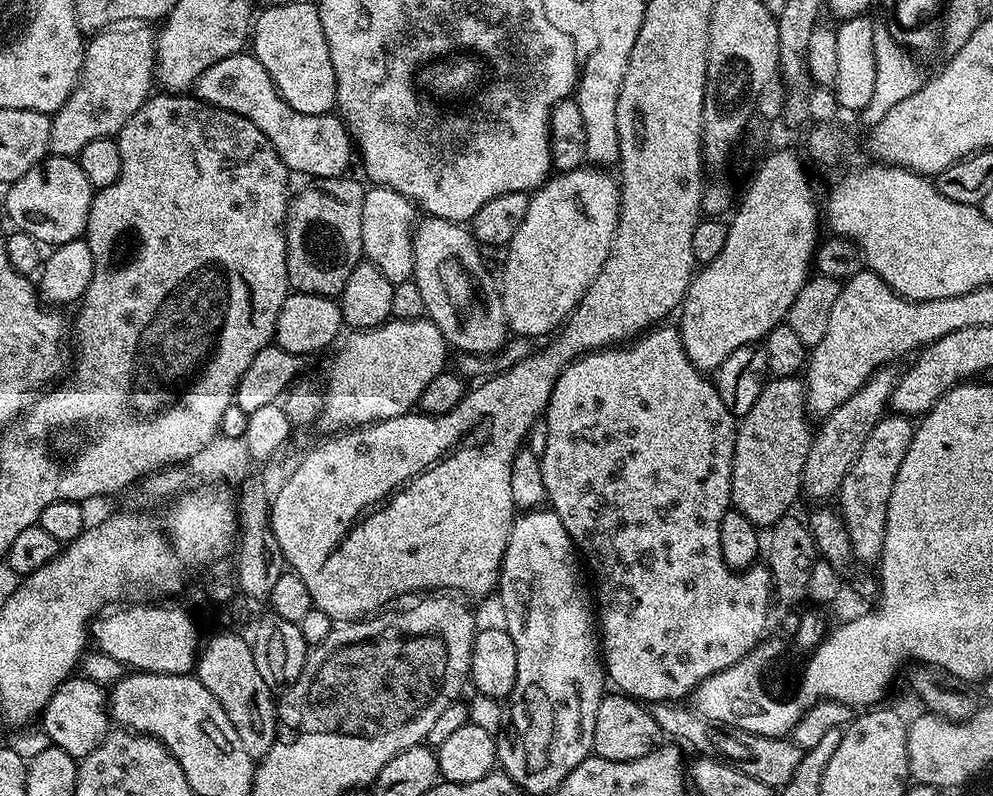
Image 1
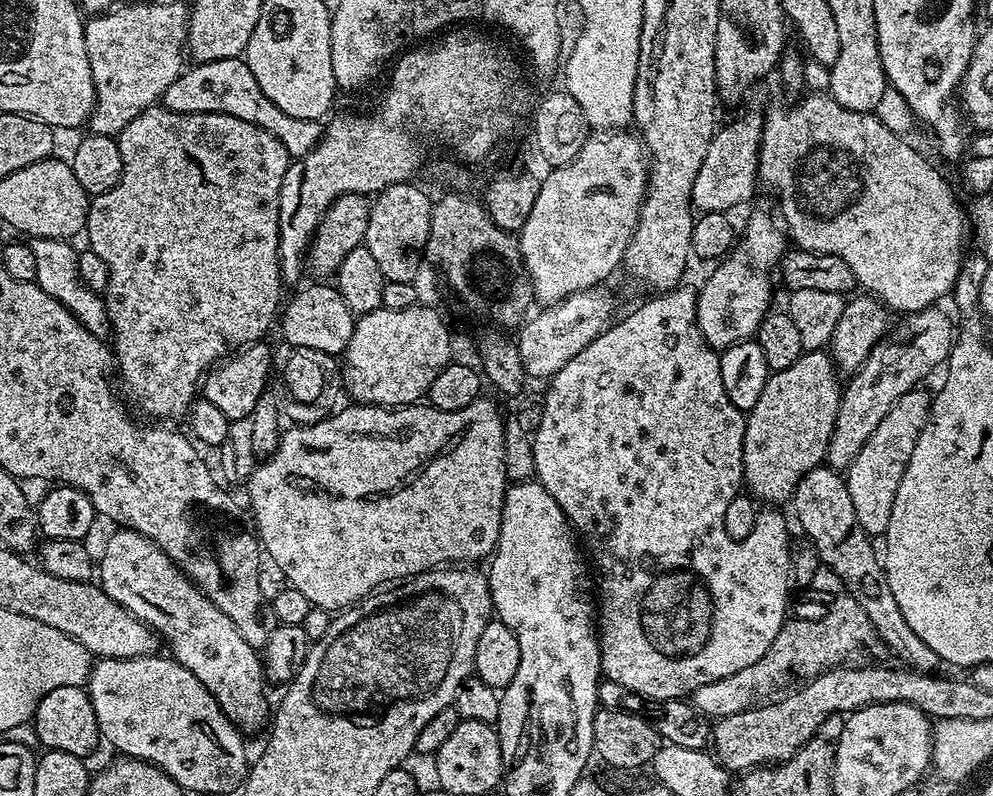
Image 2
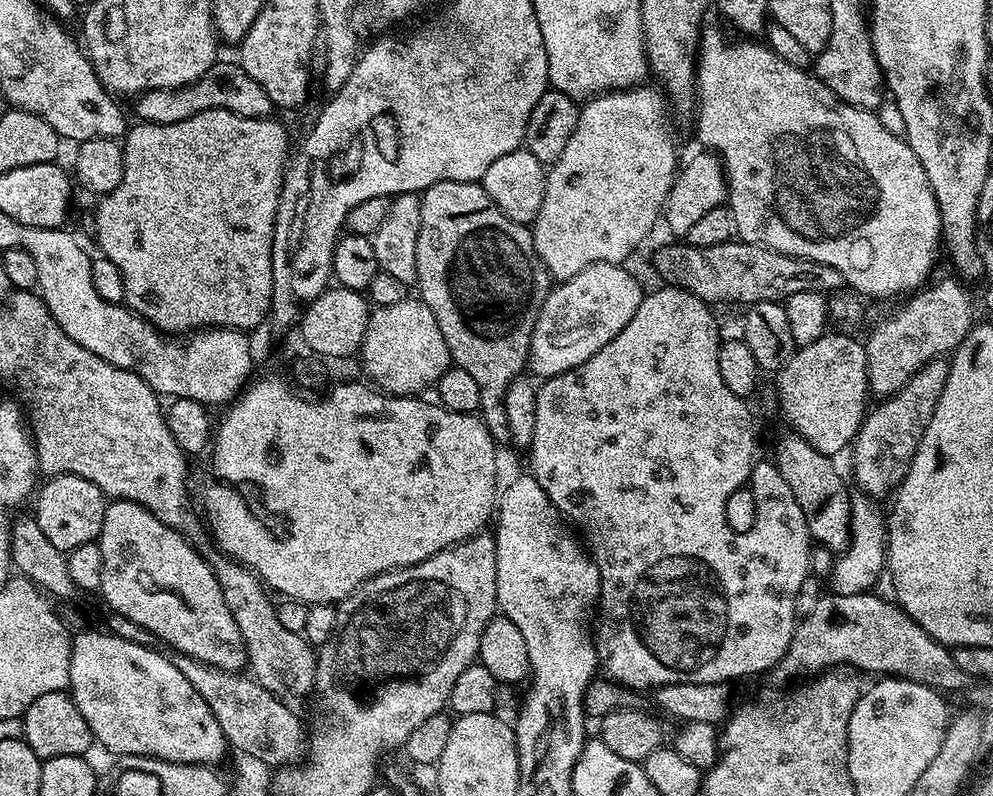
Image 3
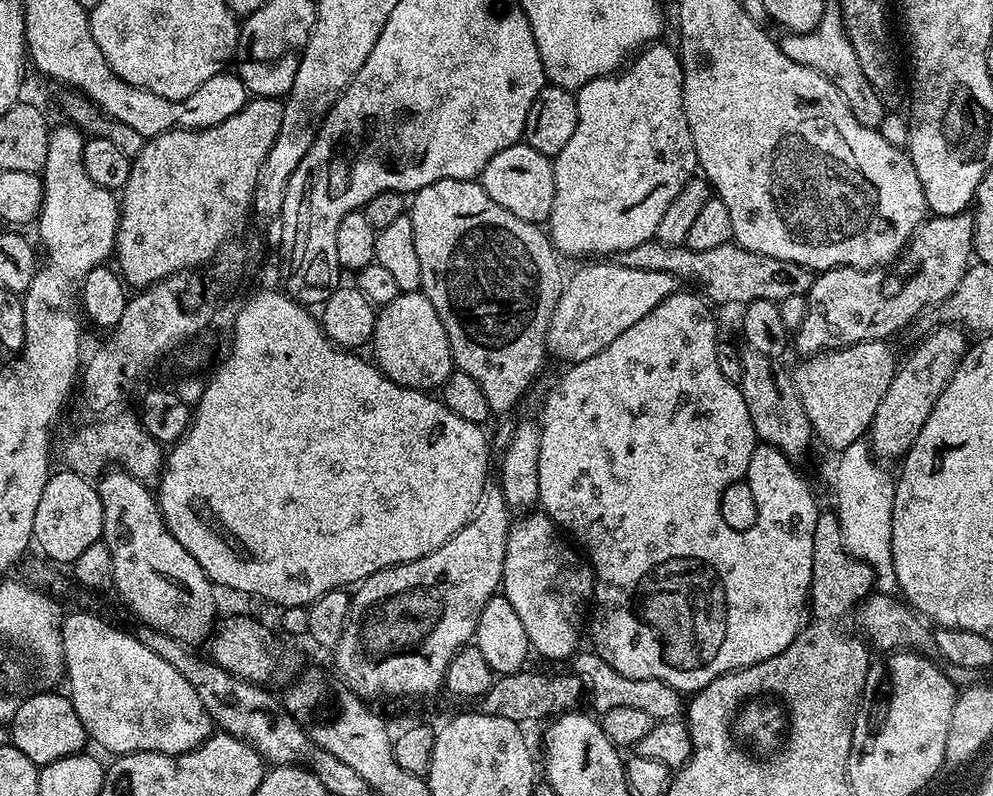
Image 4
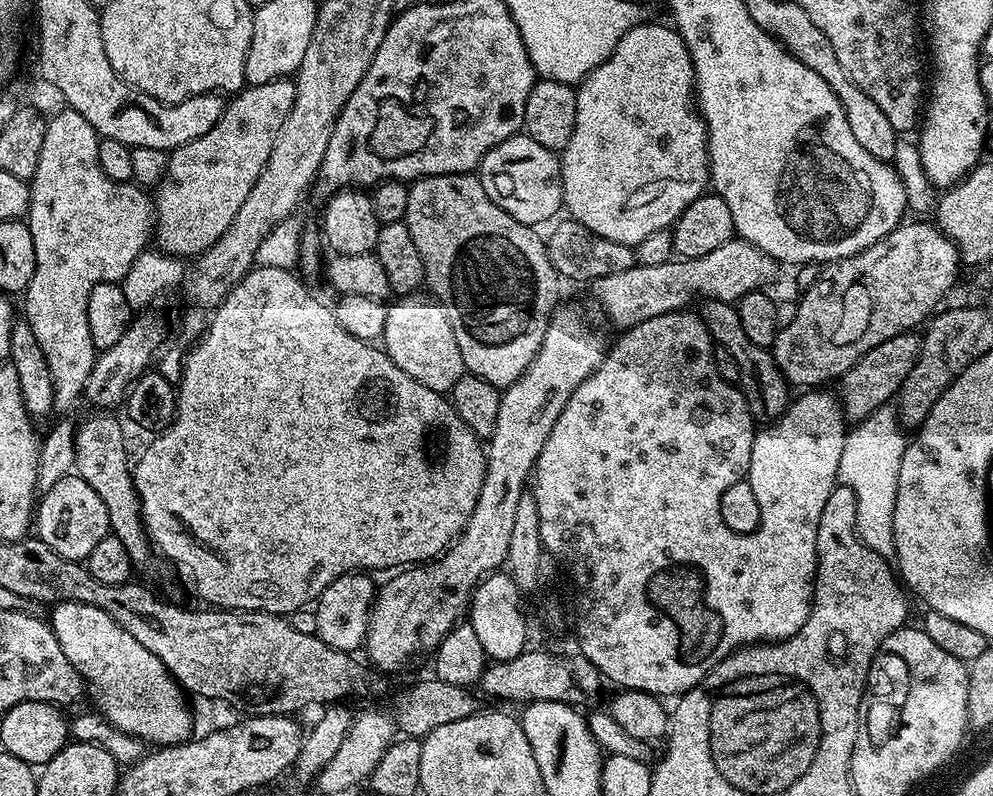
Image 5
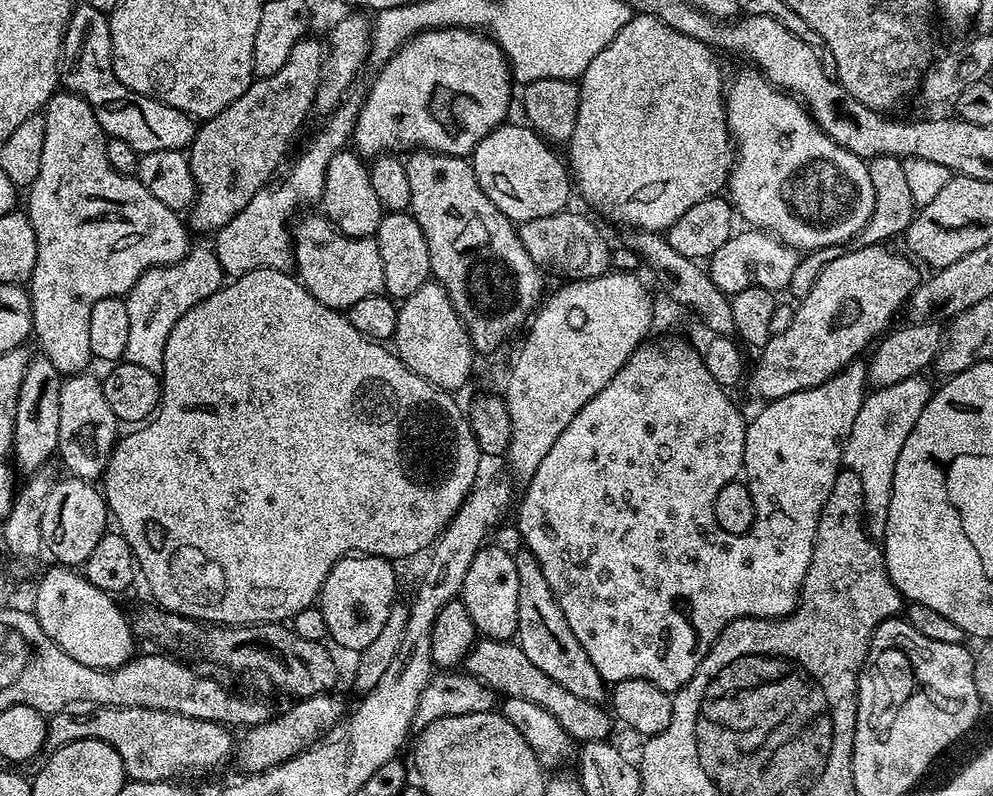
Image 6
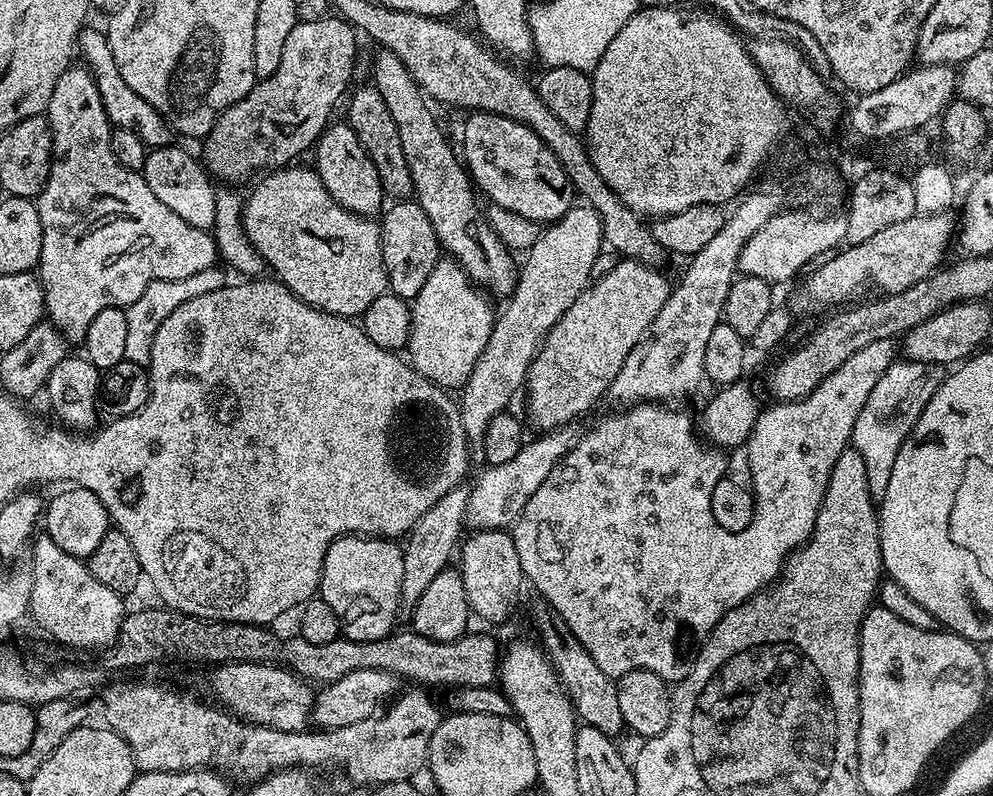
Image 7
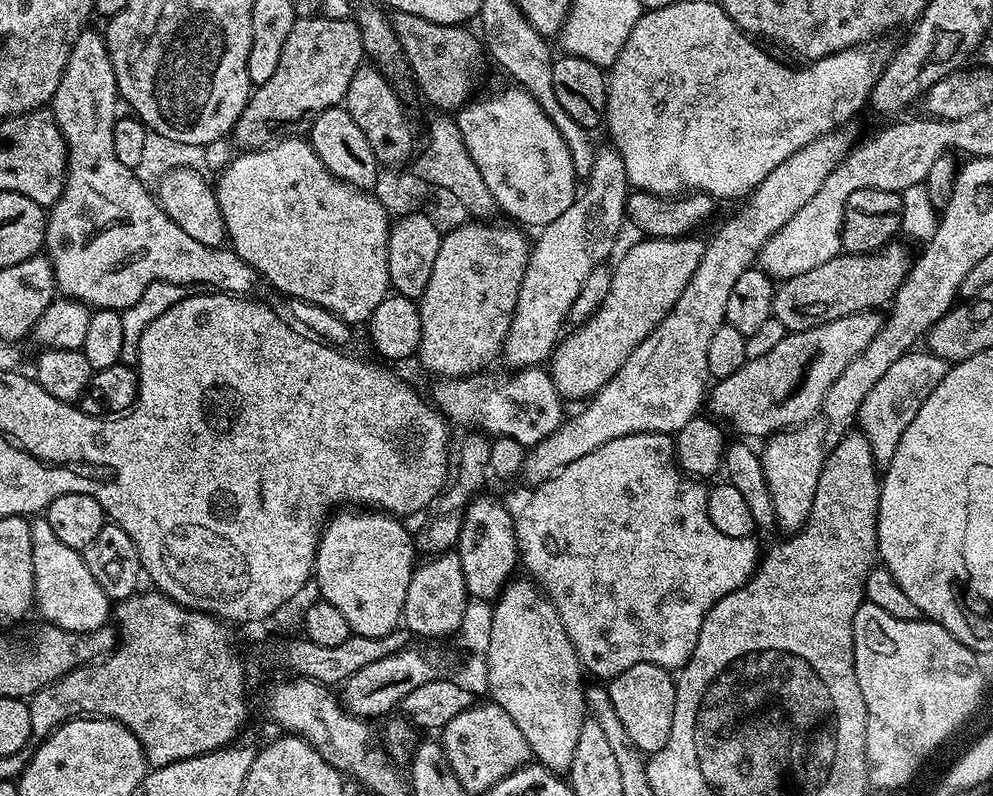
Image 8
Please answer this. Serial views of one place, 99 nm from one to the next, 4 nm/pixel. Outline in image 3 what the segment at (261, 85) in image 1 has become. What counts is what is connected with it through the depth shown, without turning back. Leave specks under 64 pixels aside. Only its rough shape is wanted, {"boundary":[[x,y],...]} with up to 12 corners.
{"boundary":[[217,62],[181,88],[136,102],[149,124],[215,108],[246,118],[274,112],[270,94],[236,62]]}

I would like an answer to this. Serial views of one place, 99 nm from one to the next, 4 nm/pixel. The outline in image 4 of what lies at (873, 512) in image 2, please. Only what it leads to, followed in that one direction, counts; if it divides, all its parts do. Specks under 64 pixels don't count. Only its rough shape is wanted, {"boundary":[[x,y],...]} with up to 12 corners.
{"boundary":[[930,333],[897,367],[866,439],[881,462],[910,450],[970,343]]}

